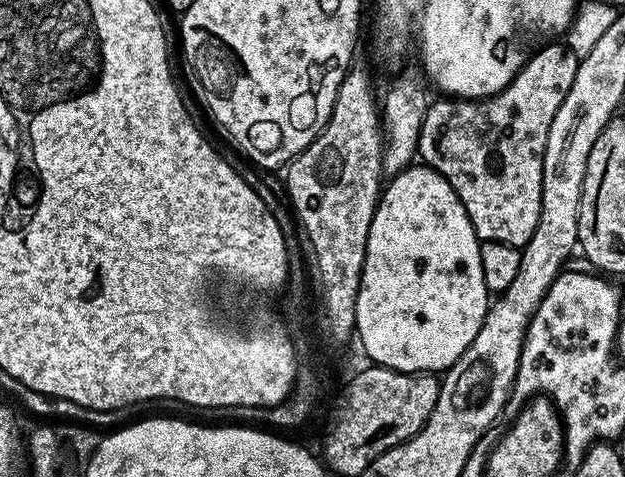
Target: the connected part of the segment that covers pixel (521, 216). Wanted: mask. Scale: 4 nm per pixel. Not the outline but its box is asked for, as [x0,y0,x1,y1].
[418,41,578,249]

